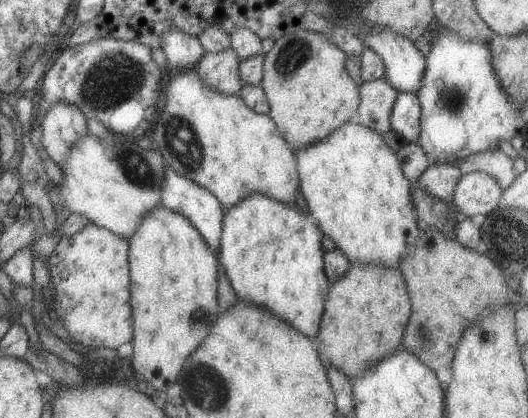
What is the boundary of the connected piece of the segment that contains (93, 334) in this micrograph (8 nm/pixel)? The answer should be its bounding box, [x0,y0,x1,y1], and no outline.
[46,222,133,349]

